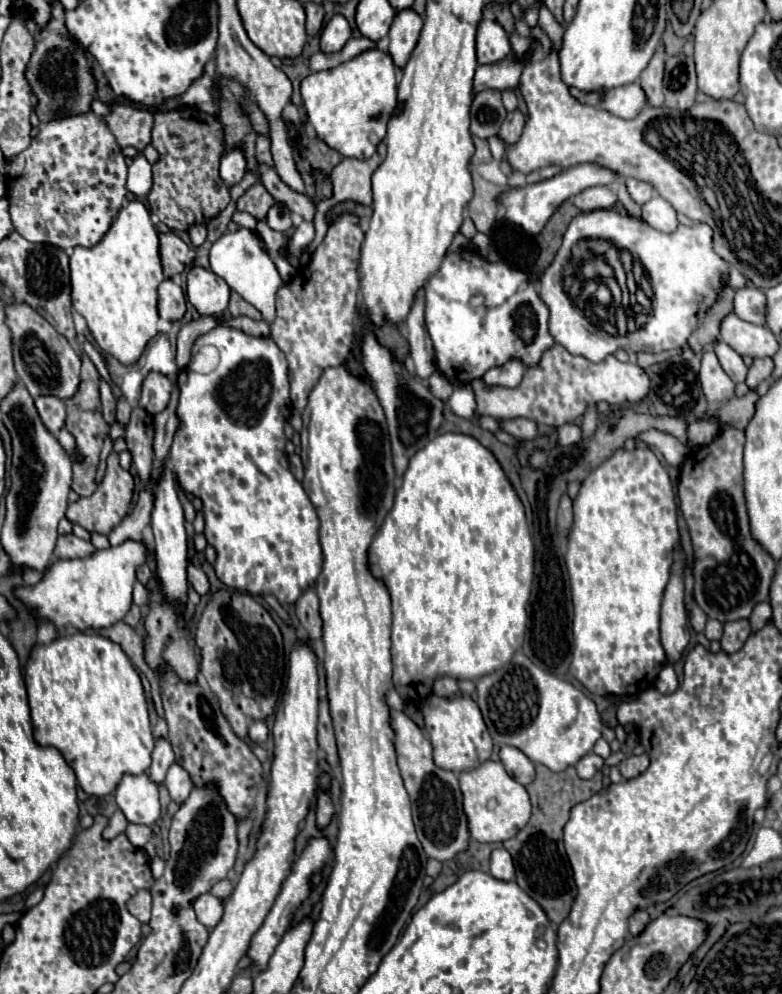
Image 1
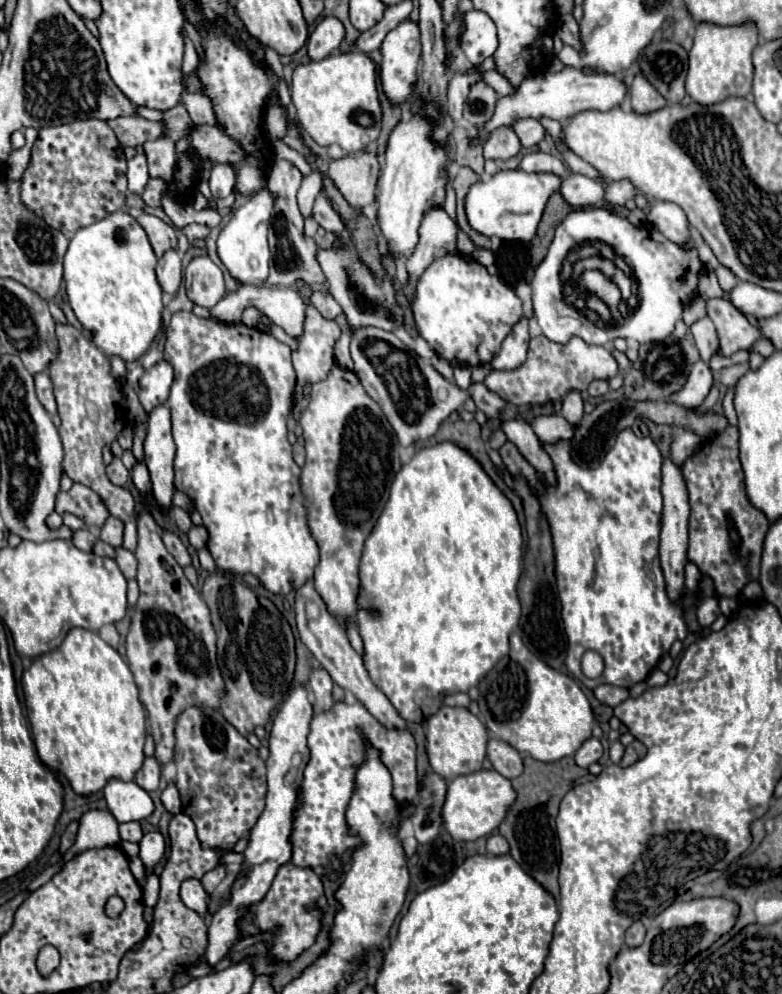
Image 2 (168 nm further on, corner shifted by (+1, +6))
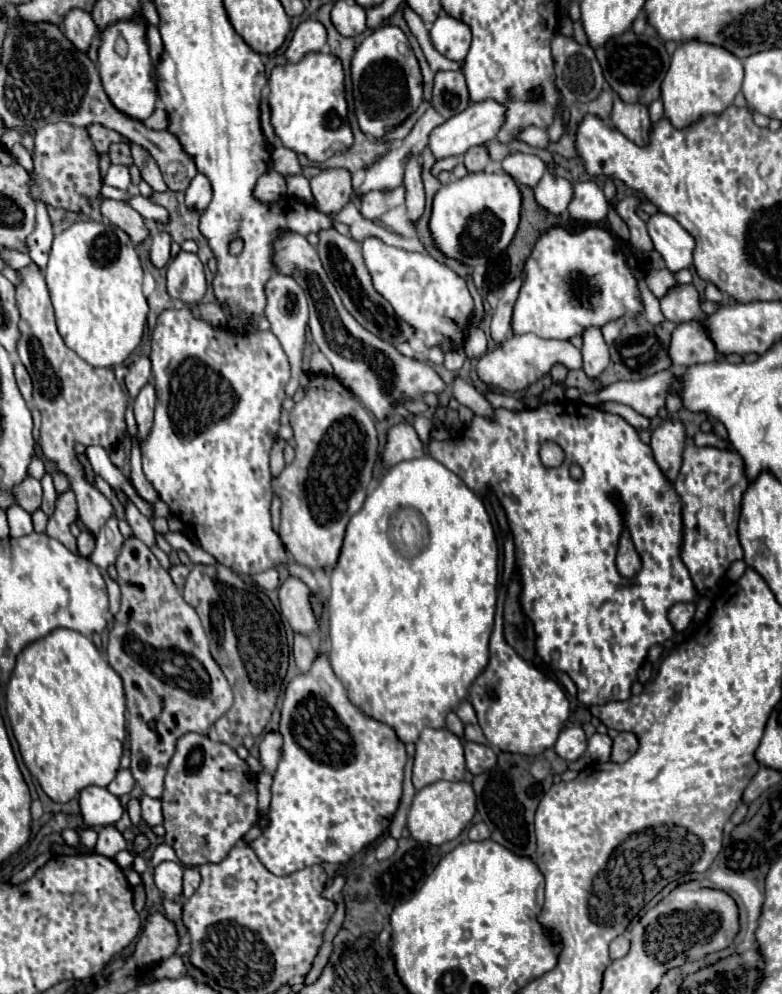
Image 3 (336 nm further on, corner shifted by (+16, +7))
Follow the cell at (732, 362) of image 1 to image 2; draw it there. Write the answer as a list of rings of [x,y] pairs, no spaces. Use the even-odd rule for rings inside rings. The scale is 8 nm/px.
[[[701,318],[699,322],[695,322],[691,326],[691,334],[695,336],[697,350],[705,362],[709,362],[713,356],[719,354],[719,336],[709,318]]]

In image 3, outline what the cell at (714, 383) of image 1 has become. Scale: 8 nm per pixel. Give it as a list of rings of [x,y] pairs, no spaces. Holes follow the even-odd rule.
[[[666,369],[664,373],[656,373],[648,379],[610,383],[596,393],[582,393],[580,399],[588,405],[598,405],[600,401],[624,403],[632,407],[636,413],[652,419],[656,417],[658,409],[664,407],[672,381],[674,381],[674,373]]]

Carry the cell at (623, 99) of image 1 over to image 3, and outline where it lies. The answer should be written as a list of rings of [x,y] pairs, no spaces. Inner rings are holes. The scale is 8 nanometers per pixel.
[[[492,99],[480,101],[480,103],[470,103],[460,115],[454,115],[448,121],[444,121],[442,125],[432,129],[430,139],[428,139],[428,147],[436,159],[464,155],[470,147],[476,147],[476,145],[486,143],[490,139],[496,139],[496,131],[500,131],[502,121],[504,121],[504,107],[500,107],[500,103],[496,103]]]

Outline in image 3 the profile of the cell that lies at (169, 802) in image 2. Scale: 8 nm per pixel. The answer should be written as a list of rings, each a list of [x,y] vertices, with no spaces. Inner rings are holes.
[[[142,797],[142,819],[146,821],[148,827],[162,823],[162,805],[158,799]]]

